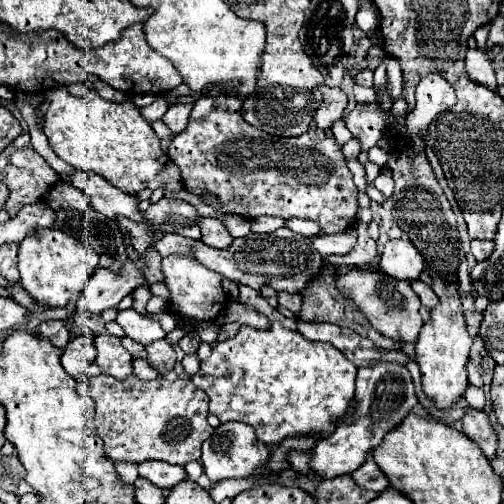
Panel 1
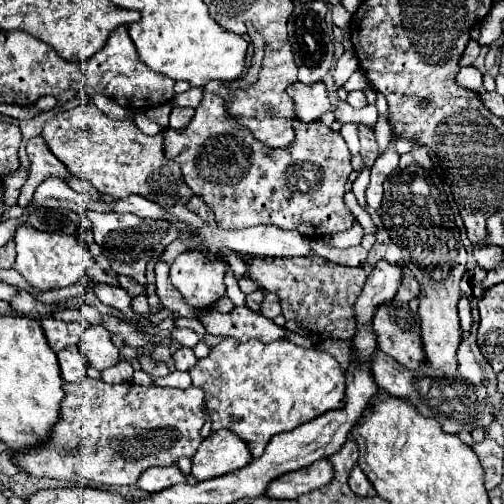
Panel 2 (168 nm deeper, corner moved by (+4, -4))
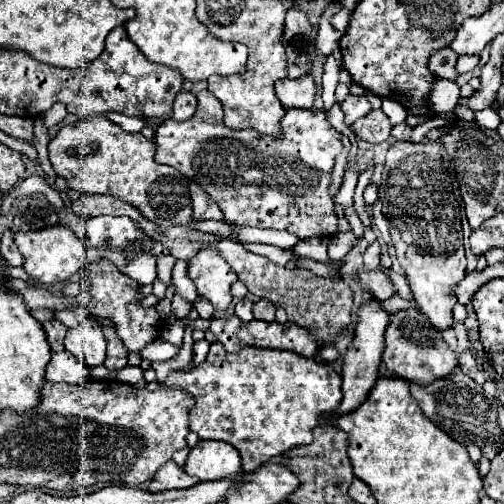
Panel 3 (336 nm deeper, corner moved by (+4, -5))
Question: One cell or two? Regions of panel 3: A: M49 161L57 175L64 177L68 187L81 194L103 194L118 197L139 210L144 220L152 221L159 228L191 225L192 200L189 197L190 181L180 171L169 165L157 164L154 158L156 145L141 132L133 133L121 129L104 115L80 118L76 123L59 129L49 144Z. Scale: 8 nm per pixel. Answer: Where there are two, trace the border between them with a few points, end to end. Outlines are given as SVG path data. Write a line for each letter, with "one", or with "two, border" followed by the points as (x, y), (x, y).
A: one

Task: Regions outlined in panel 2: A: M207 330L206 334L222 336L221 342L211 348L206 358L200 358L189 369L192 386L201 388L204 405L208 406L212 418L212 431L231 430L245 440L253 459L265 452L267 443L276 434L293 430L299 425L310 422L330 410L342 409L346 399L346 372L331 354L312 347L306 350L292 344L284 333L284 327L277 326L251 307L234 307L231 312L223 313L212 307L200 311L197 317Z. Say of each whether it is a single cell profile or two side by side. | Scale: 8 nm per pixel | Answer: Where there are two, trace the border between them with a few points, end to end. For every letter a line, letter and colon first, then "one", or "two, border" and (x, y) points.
A: two, border (222, 337), (230, 336), (240, 342), (253, 338), (265, 343), (279, 337), (284, 337)

